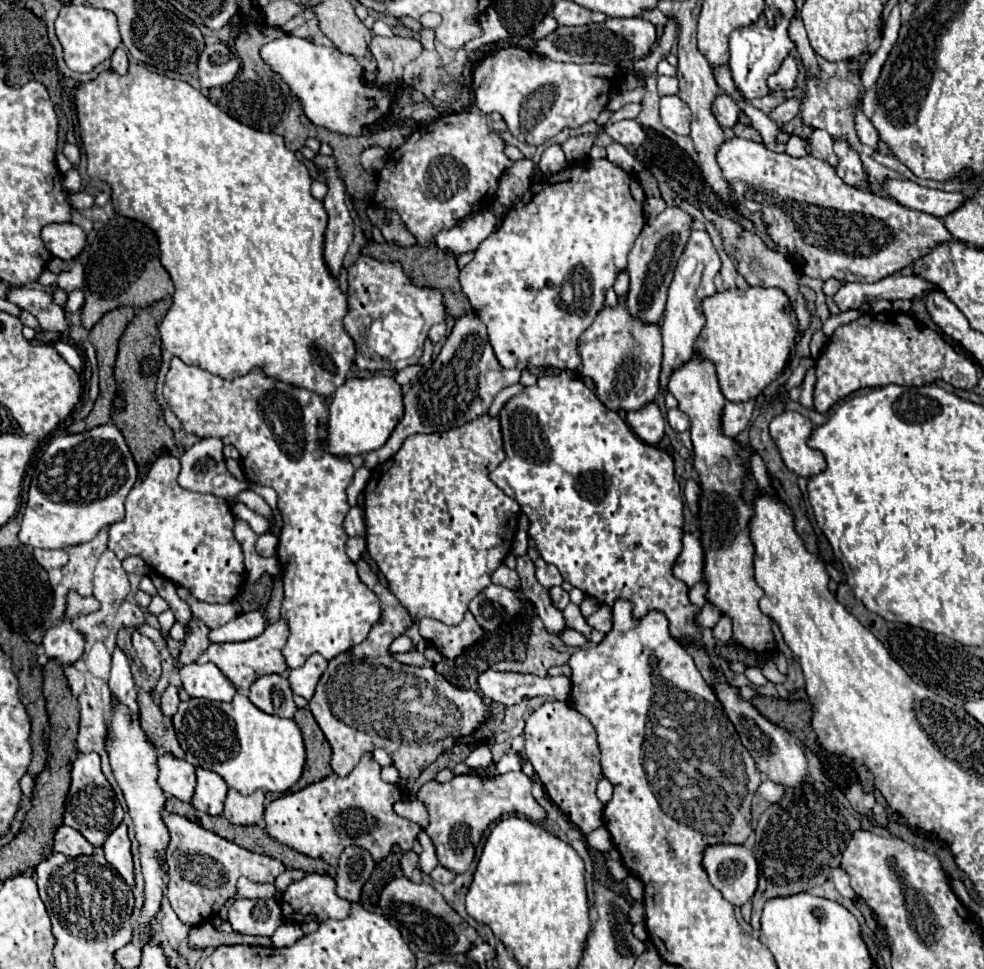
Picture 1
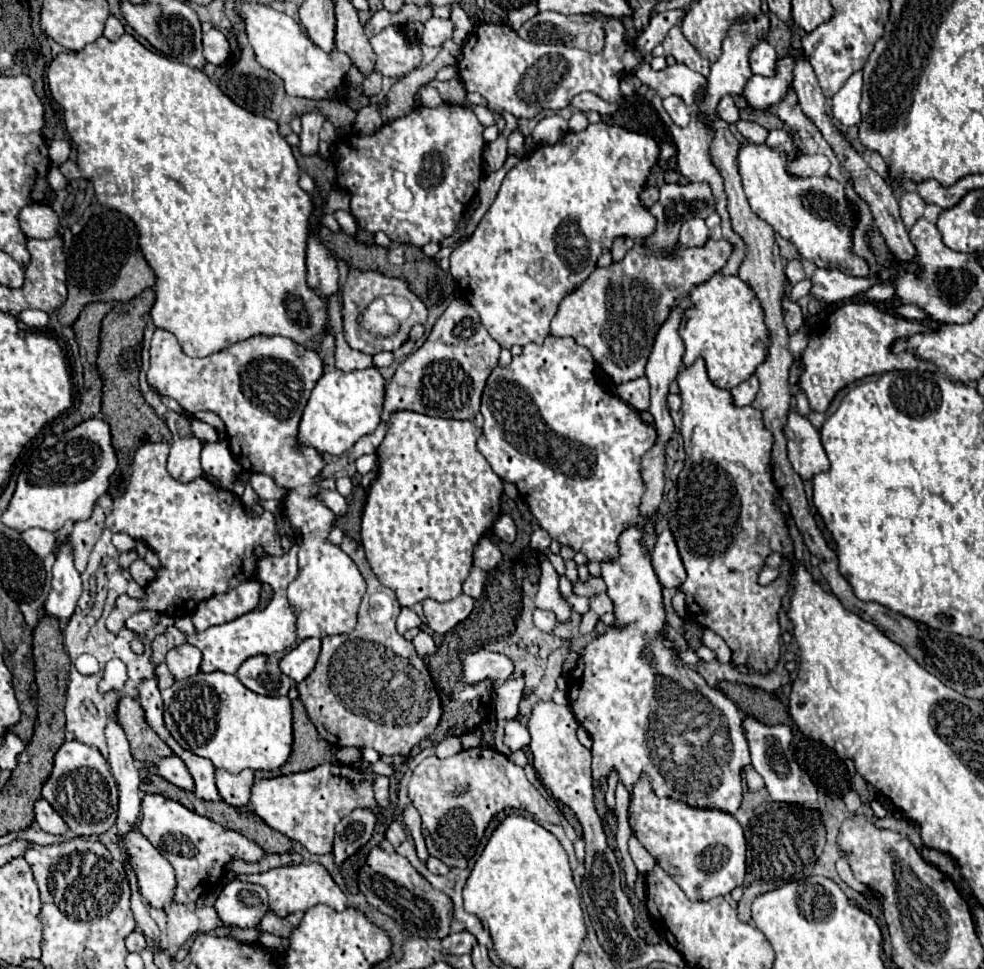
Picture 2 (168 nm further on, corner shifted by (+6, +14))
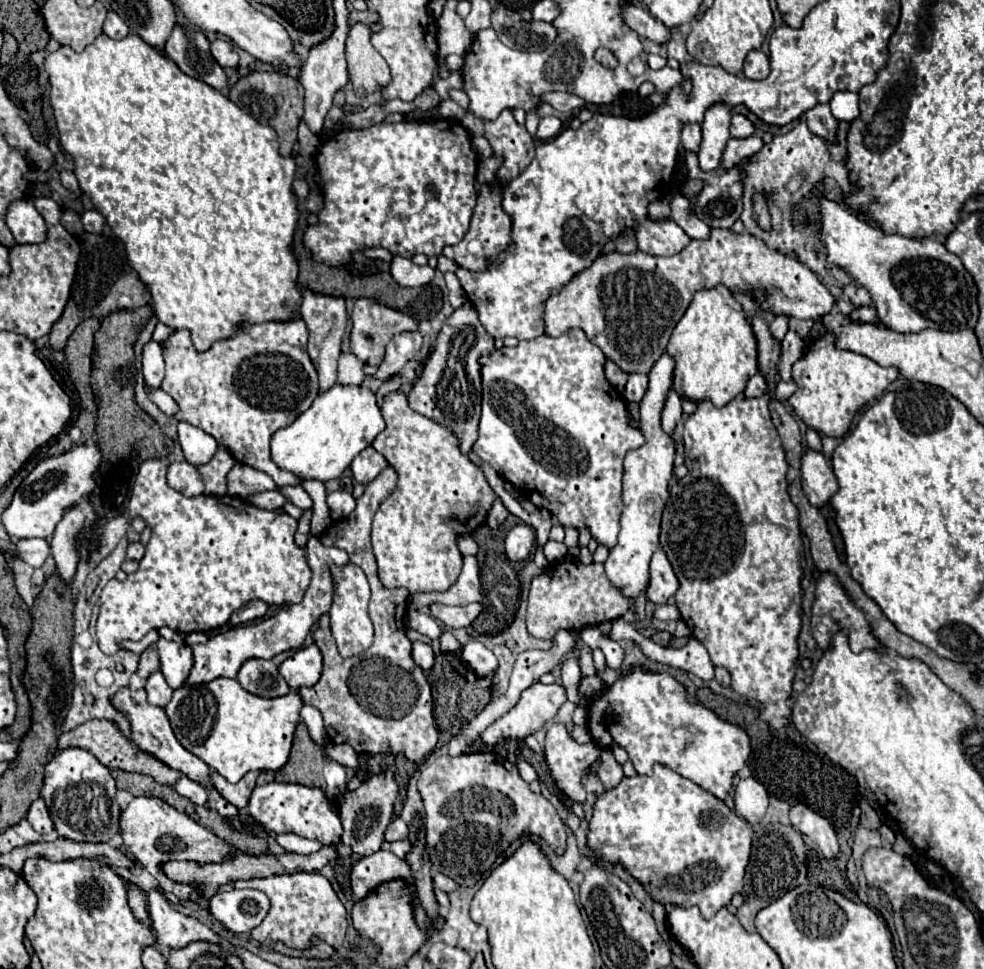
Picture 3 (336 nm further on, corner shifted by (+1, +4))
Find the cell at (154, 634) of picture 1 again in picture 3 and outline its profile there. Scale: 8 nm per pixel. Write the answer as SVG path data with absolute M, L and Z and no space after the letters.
M160 637L158 640L158 656L160 656L160 672L166 678L166 684L170 688L180 688L194 664L192 648L186 644L176 644Z

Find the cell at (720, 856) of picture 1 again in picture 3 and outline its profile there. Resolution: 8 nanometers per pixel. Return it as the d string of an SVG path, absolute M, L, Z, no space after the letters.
M654 764L654 774L652 776L642 776L642 774L636 774L632 778L624 776L620 780L620 784L616 788L610 788L610 790L604 790L594 806L592 806L592 818L588 822L588 832L586 832L586 846L590 850L590 856L606 862L606 864L620 864L626 874L630 878L634 878L638 884L642 884L642 888L646 890L646 894L654 900L654 902L660 902L664 906L680 906L680 908L690 908L690 906L698 906L702 916L706 920L710 920L720 908L724 908L732 896L736 892L742 892L742 880L744 880L744 870L746 870L746 822L736 816L722 800L718 800L716 796L710 796L710 792L702 790L698 784L694 784L692 780L684 778L684 776L678 776L674 770L662 766L662 764Z

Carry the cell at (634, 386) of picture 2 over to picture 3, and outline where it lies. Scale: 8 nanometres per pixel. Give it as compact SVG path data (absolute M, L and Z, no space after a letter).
M630 372L628 384L626 384L626 390L624 390L624 398L628 402L640 402L646 388L648 388L648 376L642 376L638 372Z

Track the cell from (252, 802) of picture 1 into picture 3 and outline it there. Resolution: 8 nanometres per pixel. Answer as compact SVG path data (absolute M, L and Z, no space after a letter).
M258 770L248 772L240 782L232 784L232 782L228 782L224 776L220 776L218 772L212 772L212 774L210 774L210 782L214 784L214 788L216 788L230 804L234 804L236 808L242 810L242 808L248 804L248 798L250 798L250 794L252 794L252 790L254 790L254 786L256 786L258 774L260 774Z

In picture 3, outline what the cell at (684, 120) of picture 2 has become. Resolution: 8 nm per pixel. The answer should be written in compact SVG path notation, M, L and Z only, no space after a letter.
M686 124L682 130L682 146L686 152L698 152L702 140L702 132L698 124Z

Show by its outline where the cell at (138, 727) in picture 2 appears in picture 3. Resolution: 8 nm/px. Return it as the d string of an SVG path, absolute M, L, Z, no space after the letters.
M88 720L86 724L80 724L78 728L72 728L68 732L62 732L58 736L58 750L66 750L66 748L86 748L88 752L92 752L106 768L120 768L120 770L126 770L126 772L138 772L138 774L146 774L146 776L152 776L156 782L160 784L168 784L168 786L174 786L176 780L182 778L180 772L168 768L166 764L158 762L154 756L138 750L128 738L124 738L118 730L116 724L108 722L108 720Z

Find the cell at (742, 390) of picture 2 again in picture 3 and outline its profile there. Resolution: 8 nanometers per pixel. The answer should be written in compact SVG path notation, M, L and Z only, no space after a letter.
M754 374L748 384L746 384L746 390L744 390L746 398L760 398L766 394L766 380L762 374Z

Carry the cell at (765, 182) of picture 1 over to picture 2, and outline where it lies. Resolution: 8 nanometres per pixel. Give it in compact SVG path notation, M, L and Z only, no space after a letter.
M739 144L737 162L743 188L751 210L773 226L787 242L791 242L803 262L813 262L817 268L837 268L851 276L867 276L869 264L853 252L853 230L857 228L857 210L845 196L845 184L829 178L799 178L789 172L789 162L799 158L785 150L767 144Z

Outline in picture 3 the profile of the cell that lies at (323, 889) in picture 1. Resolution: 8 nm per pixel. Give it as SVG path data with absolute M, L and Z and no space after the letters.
M294 872L274 874L268 878L250 878L234 882L234 888L258 888L270 898L270 910L262 924L250 932L250 938L262 946L272 948L274 942L284 942L290 948L306 950L312 946L312 938L320 938L326 944L340 948L348 928L348 912L338 900L334 888L320 872Z

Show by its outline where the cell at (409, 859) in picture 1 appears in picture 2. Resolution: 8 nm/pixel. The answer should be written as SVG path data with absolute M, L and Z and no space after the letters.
M393 822L393 824L387 828L385 838L391 842L391 846L393 846L393 848L397 848L401 842L405 842L405 840L407 840L407 834L405 834L405 830L403 830L403 826L401 826L399 822Z

